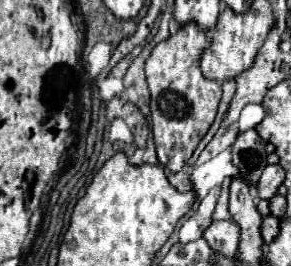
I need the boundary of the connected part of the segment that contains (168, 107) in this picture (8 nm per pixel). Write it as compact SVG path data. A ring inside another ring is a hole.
M196 24L182 26L174 36L160 42L146 60L146 80L150 86L150 110L152 132L158 152L158 162L170 172L182 170L186 160L196 150L198 142L206 136L214 122L218 102L222 96L222 84L202 76L200 58L208 48L206 32Z

